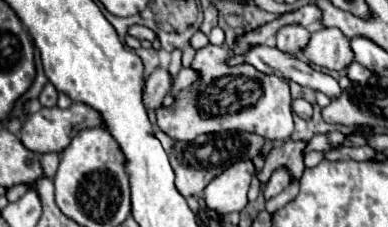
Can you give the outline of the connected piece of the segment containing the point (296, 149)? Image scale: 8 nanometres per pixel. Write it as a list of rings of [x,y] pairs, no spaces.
[[[285,141],[281,147],[273,147],[265,159],[265,167],[263,171],[257,175],[261,183],[269,181],[271,177],[271,171],[275,171],[277,167],[285,165],[291,175],[295,179],[301,177],[301,173],[305,171],[305,165],[303,165],[303,147],[305,143],[303,141]]]

